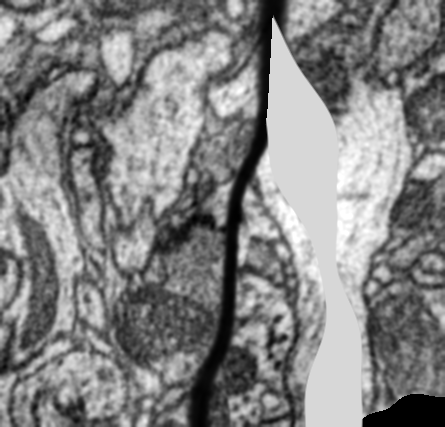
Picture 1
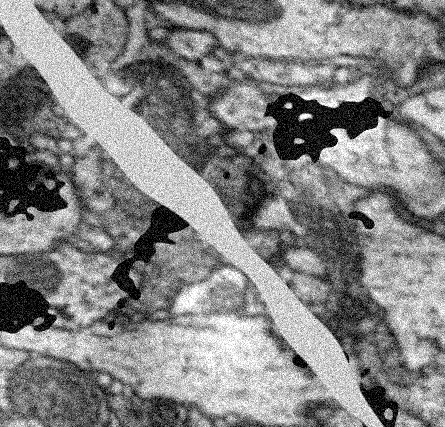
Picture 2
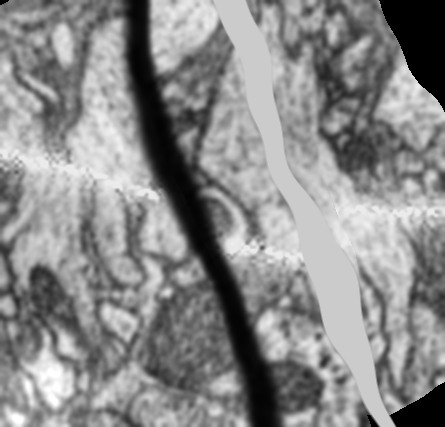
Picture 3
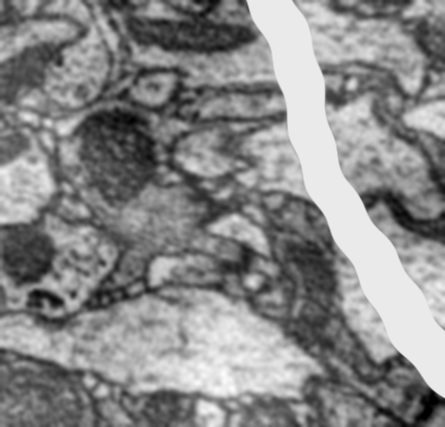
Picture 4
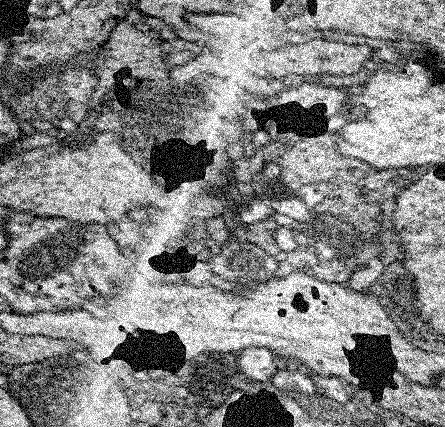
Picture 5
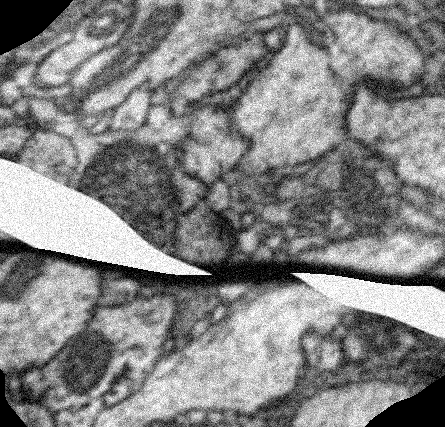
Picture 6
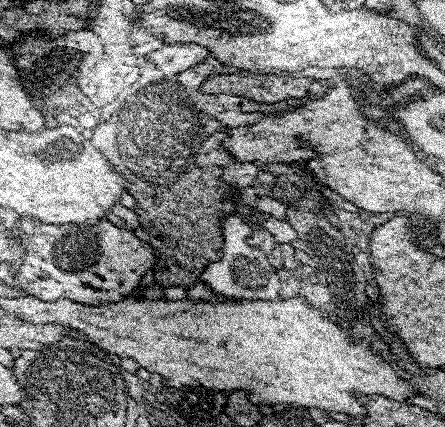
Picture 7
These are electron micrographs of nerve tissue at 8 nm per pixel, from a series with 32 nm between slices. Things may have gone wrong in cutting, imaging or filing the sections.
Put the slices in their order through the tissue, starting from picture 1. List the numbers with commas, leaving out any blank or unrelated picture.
1, 4, 2, 6, 7, 3, 5

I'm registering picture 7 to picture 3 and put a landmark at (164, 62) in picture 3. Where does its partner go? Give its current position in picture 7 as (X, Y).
(402, 300)

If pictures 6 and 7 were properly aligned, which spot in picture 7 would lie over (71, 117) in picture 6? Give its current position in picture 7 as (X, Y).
(122, 24)

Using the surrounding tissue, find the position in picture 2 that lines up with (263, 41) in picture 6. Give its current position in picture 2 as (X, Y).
(334, 72)

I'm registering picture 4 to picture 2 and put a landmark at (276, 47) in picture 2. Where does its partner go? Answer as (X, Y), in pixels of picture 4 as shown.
(252, 73)

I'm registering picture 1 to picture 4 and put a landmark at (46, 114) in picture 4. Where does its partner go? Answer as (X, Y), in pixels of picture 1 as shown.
(138, 405)

